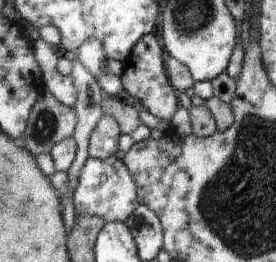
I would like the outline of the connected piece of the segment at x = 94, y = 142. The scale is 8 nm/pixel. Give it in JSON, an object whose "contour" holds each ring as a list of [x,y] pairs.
{"contour":[[[103,114],[89,138],[89,158],[106,160],[118,152],[118,137],[121,130],[118,122]]]}

